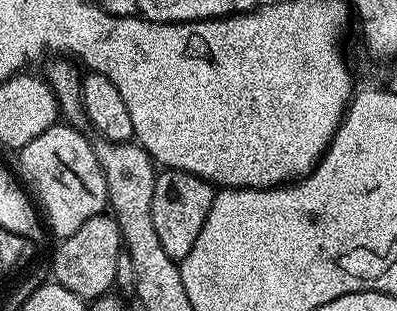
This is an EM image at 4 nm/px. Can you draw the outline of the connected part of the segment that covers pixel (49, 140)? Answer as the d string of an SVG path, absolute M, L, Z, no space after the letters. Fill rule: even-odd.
M59 121L17 152L21 182L32 192L49 230L54 230L59 240L76 233L88 217L101 215L108 207L106 178L94 152L94 143L78 130L77 126Z

